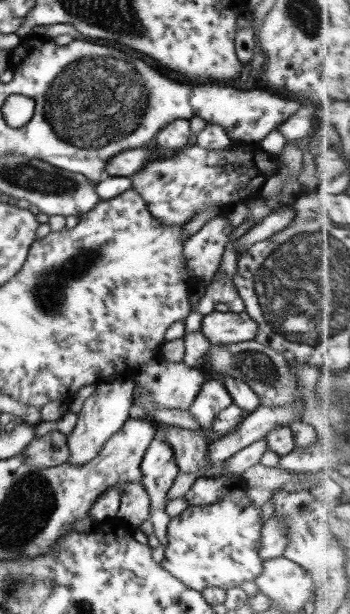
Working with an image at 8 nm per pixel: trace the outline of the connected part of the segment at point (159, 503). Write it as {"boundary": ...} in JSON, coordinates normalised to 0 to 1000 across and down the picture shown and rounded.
{"boundary":[[[440,713],[409,743],[403,767],[406,792],[431,814],[429,847],[440,855],[446,878],[457,888],[477,891],[477,857],[489,844],[471,832],[471,808],[517,770],[483,723]]]}

